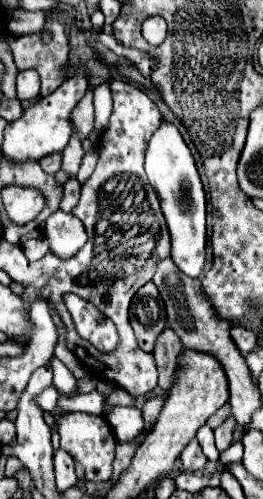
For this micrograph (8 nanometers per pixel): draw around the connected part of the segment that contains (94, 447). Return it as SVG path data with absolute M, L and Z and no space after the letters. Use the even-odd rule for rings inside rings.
M87 412L57 414L55 422L61 436L61 448L67 450L73 456L73 460L85 468L85 478L93 482L107 482L111 478L111 462L117 446L117 440L113 436L113 430L109 428L109 422L103 416L95 416Z

